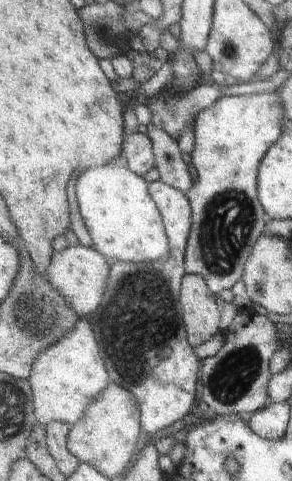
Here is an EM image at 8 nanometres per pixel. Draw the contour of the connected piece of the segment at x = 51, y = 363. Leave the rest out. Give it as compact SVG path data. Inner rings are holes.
M81 319L66 337L50 346L47 351L42 350L31 378L28 379L35 394L35 414L39 424L48 428L52 422L61 421L74 427L111 382L111 375L91 322Z

